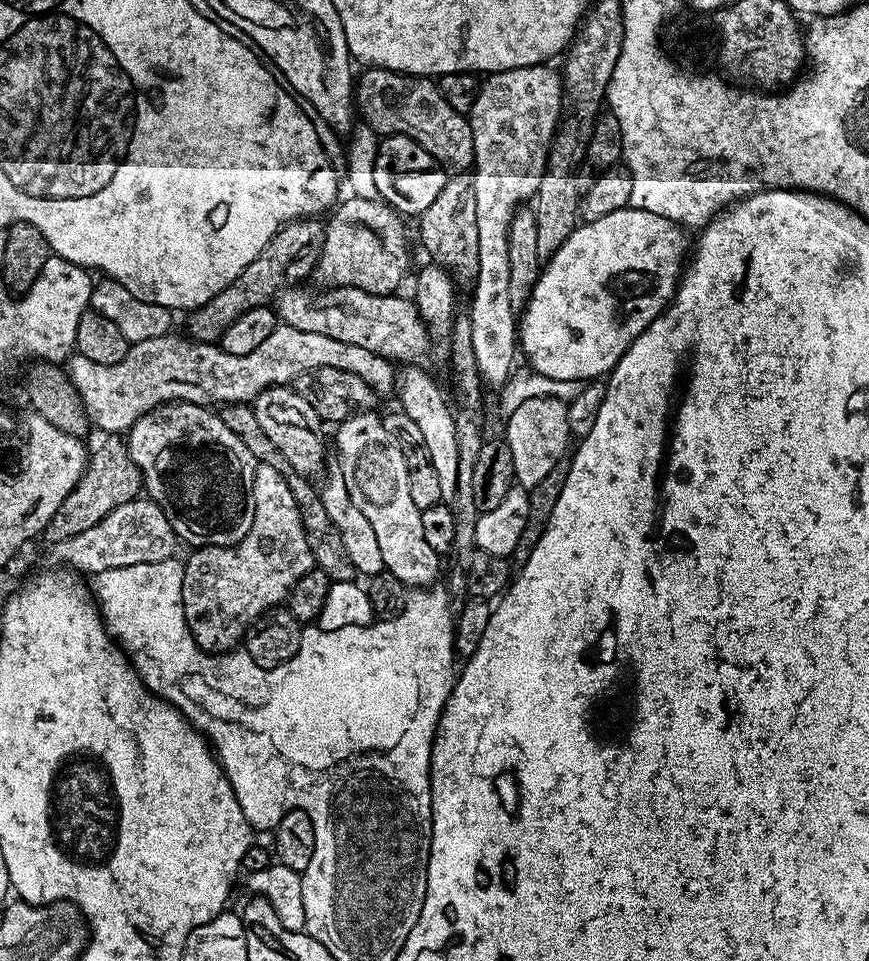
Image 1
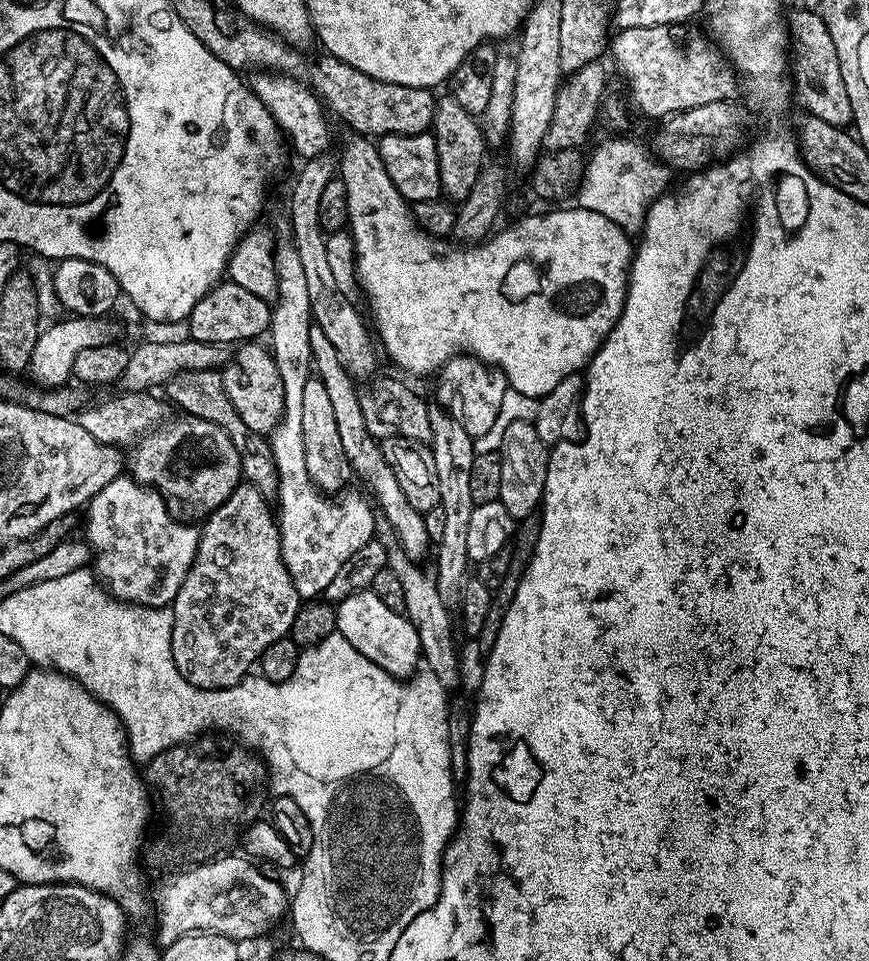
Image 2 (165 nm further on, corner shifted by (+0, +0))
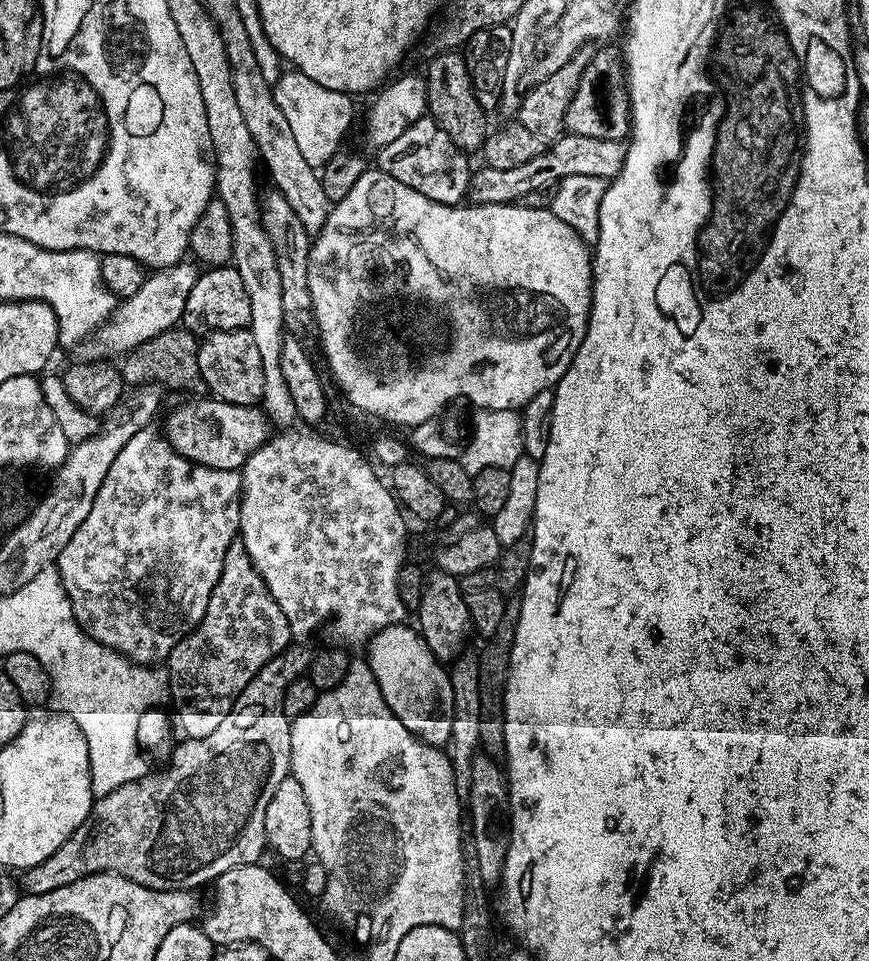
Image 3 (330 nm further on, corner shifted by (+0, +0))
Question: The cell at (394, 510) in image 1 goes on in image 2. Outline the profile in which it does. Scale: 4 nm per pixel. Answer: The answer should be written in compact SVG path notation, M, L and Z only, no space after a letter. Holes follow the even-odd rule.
M400 550L391 553L390 567L402 582L406 615L414 626L414 630L418 630L420 651L427 671L434 673L445 690L452 690L452 687L460 680L460 662L456 658L456 644L452 641L452 620L448 617L451 615L449 609L444 607L442 598L439 597L435 579L428 577L427 580L423 570L420 569L421 565L409 560Z

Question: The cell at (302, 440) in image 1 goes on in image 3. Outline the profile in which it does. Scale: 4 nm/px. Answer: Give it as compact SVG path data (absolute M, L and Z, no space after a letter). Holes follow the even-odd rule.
M248 328L208 332L199 341L198 370L203 387L218 400L236 403L238 406L259 405L264 398L264 367L262 354L258 354L258 342Z

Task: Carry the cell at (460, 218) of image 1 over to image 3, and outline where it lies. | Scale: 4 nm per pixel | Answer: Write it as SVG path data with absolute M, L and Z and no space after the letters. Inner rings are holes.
M449 50L437 53L430 59L432 60L428 70L424 72L429 117L446 131L447 136L458 146L460 151L466 154L472 154L474 150L479 151L490 130L489 117L484 108L479 106L478 100L474 96L463 53Z

